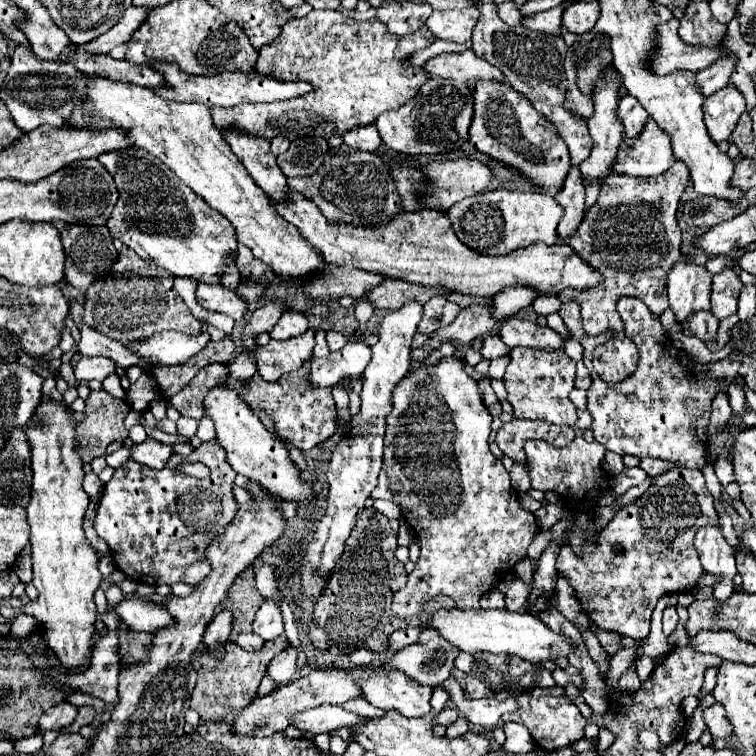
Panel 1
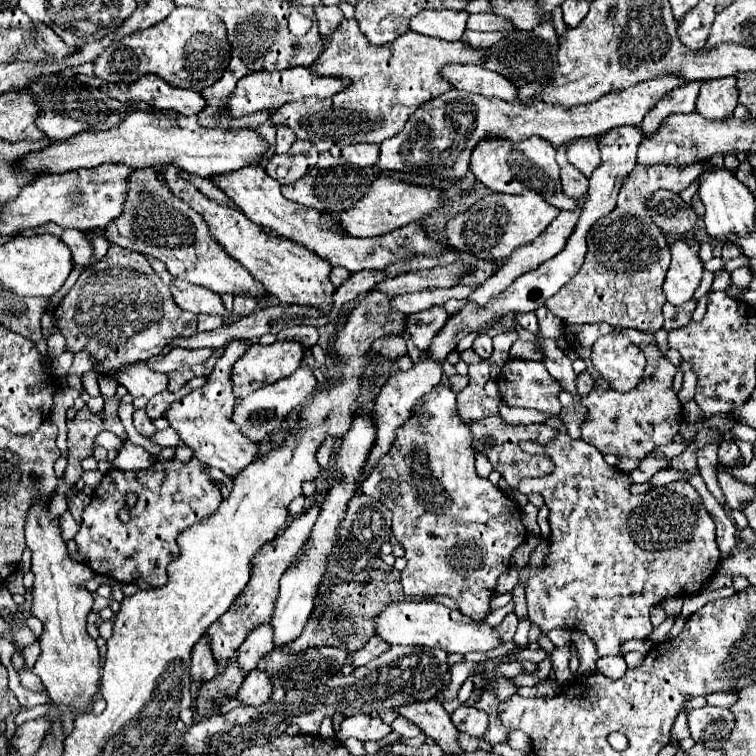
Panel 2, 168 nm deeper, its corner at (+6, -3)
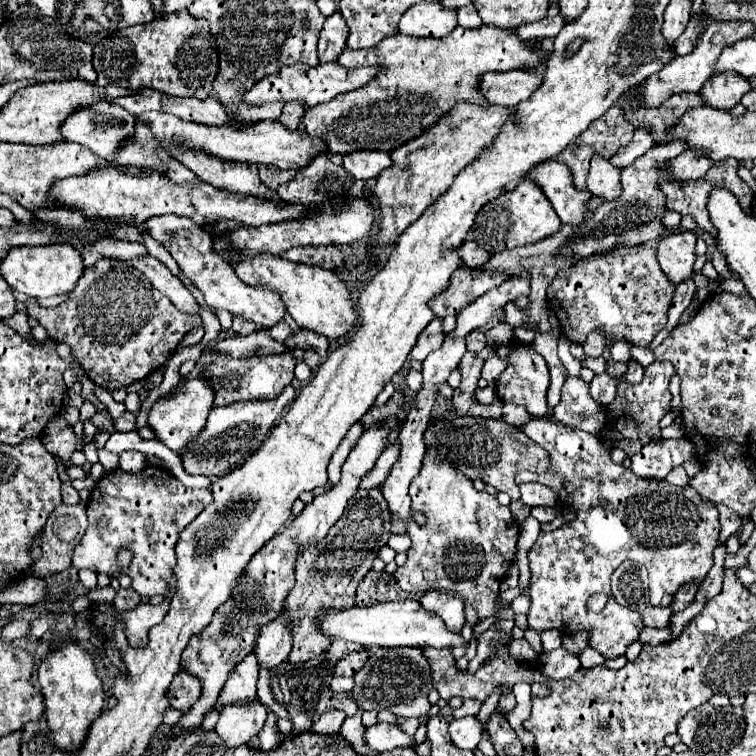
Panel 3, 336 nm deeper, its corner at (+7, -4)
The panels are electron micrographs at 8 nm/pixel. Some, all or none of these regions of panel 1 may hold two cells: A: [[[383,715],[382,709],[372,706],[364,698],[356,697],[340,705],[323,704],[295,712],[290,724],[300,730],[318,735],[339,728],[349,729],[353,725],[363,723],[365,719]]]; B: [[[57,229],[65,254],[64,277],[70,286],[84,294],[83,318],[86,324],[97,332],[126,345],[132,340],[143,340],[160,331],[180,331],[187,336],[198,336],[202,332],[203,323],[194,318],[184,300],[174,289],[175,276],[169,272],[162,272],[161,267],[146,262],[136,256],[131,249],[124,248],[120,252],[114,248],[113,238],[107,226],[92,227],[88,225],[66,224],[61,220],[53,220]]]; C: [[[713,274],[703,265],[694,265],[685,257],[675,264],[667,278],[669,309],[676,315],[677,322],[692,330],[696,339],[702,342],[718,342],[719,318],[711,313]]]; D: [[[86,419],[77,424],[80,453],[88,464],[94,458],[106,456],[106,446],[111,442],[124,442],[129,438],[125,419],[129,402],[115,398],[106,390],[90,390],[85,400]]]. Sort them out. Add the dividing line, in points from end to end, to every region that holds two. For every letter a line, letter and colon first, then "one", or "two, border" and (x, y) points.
A: two, border (338, 705), (352, 713), (365, 718)
B: two, border (119, 252), (111, 270), (98, 279), (86, 291), (86, 295)
C: two, border (710, 312), (704, 310), (697, 311), (686, 322), (686, 325)
D: one

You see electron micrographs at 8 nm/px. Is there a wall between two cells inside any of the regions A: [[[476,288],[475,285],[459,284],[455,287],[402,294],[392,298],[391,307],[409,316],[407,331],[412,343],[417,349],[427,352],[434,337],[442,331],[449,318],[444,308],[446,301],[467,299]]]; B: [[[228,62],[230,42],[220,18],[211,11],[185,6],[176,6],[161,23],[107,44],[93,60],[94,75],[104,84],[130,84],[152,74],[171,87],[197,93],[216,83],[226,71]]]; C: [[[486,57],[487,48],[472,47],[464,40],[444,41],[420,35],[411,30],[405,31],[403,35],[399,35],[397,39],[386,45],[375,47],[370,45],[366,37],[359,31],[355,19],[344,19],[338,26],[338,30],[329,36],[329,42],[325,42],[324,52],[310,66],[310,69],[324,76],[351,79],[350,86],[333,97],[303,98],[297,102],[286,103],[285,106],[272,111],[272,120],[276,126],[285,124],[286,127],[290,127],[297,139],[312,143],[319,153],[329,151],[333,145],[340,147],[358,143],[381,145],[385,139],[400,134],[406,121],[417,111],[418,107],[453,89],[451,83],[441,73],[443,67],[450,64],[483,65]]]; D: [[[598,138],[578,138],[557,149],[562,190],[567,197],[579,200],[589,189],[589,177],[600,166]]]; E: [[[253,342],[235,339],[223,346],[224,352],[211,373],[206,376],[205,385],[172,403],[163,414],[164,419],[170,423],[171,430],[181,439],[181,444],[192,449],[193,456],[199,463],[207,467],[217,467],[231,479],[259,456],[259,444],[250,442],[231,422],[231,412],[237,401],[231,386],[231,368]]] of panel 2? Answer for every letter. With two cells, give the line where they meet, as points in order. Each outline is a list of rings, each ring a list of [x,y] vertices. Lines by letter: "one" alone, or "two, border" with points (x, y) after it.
A: two, border (443, 306), (434, 305), (425, 310), (413, 312), (409, 316)
B: one
C: one
D: two, border (567, 144), (565, 148), (567, 160), (588, 178)
E: one

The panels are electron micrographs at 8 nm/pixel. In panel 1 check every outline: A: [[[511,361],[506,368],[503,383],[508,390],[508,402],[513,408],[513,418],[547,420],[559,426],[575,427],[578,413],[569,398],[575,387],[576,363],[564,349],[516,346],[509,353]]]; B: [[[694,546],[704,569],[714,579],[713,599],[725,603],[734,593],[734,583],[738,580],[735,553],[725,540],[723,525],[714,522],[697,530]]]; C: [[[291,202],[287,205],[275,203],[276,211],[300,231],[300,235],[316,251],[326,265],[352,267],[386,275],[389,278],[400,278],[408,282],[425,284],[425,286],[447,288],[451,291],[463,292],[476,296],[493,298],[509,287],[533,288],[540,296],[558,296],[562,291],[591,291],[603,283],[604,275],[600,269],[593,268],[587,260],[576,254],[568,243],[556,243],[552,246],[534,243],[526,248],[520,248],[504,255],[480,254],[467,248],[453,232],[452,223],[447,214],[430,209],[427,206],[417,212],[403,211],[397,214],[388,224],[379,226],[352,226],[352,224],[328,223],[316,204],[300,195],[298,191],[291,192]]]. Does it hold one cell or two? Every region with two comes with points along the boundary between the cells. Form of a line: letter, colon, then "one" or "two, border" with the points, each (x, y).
A: one
B: one
C: one

